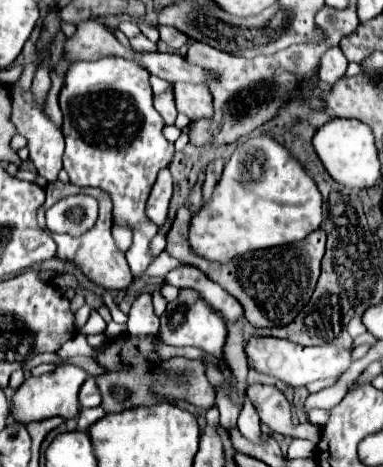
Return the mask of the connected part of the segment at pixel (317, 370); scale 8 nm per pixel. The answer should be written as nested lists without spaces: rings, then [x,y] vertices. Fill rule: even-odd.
[[[252,337],[246,345],[246,355],[250,367],[254,367],[264,375],[276,377],[292,387],[302,387],[302,385],[306,387],[308,383],[318,379],[342,377],[352,363],[352,351],[348,347],[336,347],[336,345],[300,347],[286,339],[274,339],[274,337]]]

